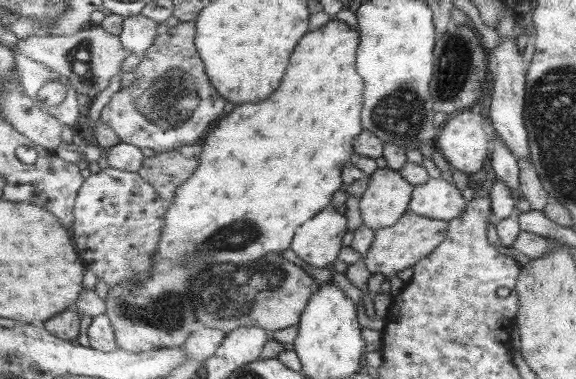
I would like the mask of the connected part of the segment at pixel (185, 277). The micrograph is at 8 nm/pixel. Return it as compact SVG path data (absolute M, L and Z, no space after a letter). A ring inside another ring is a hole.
M336 18L329 20L318 29L314 29L310 34L306 34L306 38L302 38L302 42L298 44L298 50L292 54L292 66L290 66L290 70L288 70L288 74L286 74L280 90L276 90L274 96L268 98L266 102L238 106L232 112L234 116L230 114L228 118L220 120L220 124L217 124L214 130L208 134L206 142L203 143L204 148L206 146L208 148L202 153L198 170L194 173L194 176L191 176L177 190L177 197L174 199L174 202L167 205L162 240L160 241L157 252L154 253L155 265L153 275L147 278L147 280L117 284L106 295L107 315L110 317L115 328L119 349L134 352L134 354L144 354L154 350L184 347L185 342L191 335L188 328L192 330L192 326L199 323L197 314L195 313L192 300L193 291L190 284L190 280L196 278L196 274L200 274L202 270L209 269L210 265L218 264L218 262L232 262L236 266L238 264L247 265L249 262L258 260L268 253L281 254L284 250L291 248L295 234L305 222L312 220L318 213L321 213L327 206L330 206L334 194L342 188L343 169L355 154L354 141L364 130L361 114L365 105L365 82L362 75L357 71L357 54L360 48L361 36L362 33L359 28L352 28L352 26L348 26L348 24Z

